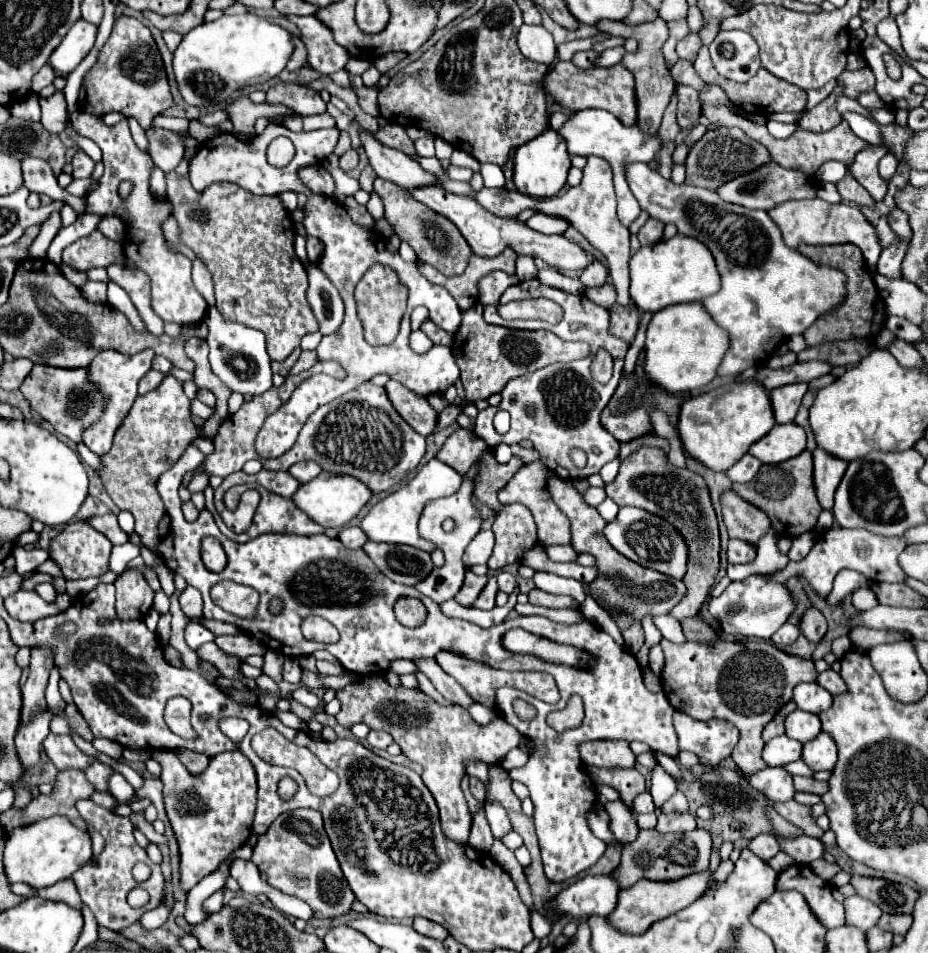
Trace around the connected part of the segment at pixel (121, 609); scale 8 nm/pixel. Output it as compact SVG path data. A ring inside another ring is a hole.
M127 569L115 579L117 619L145 619L153 605L153 589L137 569Z

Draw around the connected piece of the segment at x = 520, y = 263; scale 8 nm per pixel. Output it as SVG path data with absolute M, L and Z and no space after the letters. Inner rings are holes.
M518 256L516 260L516 275L519 281L530 280L537 277L538 269L534 264L534 258Z

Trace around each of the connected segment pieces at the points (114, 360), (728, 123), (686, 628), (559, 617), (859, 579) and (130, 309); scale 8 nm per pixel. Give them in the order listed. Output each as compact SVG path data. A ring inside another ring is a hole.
M148 348L141 353L135 353L135 355L123 355L123 353L117 353L117 351L101 351L93 361L91 365L87 367L89 369L89 385L93 385L97 391L101 391L105 395L105 409L103 409L103 417L99 417L97 423L89 425L89 429L83 431L83 443L97 455L101 453L107 453L111 449L111 443L113 443L113 433L117 431L117 427L121 425L121 421L125 419L127 411L131 409L133 401L137 399L137 385L141 381L141 377L151 369L151 361L155 357L155 353L152 349Z
M703 105L703 115L715 125L715 127L739 127L743 129L749 137L753 137L755 141L759 141L761 145L765 145L771 153L771 157L783 165L783 167L801 167L805 173L813 175L817 171L817 167L821 167L825 161L829 159L837 159L837 161L843 161L845 165L849 165L853 161L853 157L867 147L867 141L859 139L851 129L849 129L849 123L847 121L841 121L835 129L831 131L825 131L825 133L813 133L813 131L805 131L805 129L797 129L791 137L787 139L773 139L769 133L767 133L767 127L759 127L755 123L751 123L745 115L733 115L729 113L729 109L723 109L723 107L711 107L711 105Z
M699 617L685 619L685 621L681 621L681 625L683 625L683 633L689 641L717 641L719 639L715 629L711 629L707 623L699 621Z
M545 609L545 617L557 623L577 623L581 621L581 613L573 609Z
M841 571L841 573L835 577L833 591L831 591L829 597L827 597L829 607L833 607L833 609L839 607L849 593L855 593L857 589L863 589L863 587L869 587L869 581L867 581L865 575L861 575L861 573L857 573L857 571Z
M109 281L107 297L109 297L109 303L111 303L117 311L125 313L125 317L129 319L129 323L131 323L137 331L147 331L147 325L145 325L145 321L141 321L141 315L137 313L133 301L131 301L129 295L125 293L125 289L121 289L115 281Z

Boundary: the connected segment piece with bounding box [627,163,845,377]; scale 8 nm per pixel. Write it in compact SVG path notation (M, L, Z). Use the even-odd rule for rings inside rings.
M647 163L629 165L627 181L641 209L647 211L651 219L657 219L665 225L673 223L679 235L701 241L713 253L713 259L717 263L717 271L721 277L721 289L715 295L705 297L701 303L707 309L707 313L713 317L713 321L717 321L717 325L723 327L731 339L729 349L717 369L719 377L735 377L747 367L759 367L767 363L783 341L787 341L791 335L801 335L819 315L827 313L829 309L837 307L843 301L845 277L835 269L817 267L799 251L789 249L783 243L777 225L769 219L765 211L753 211L741 205L721 201L721 197L717 197L717 193L711 189L701 189L687 183L675 185L673 181L661 177Z

